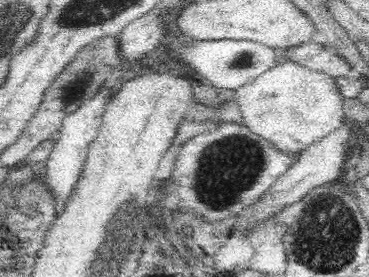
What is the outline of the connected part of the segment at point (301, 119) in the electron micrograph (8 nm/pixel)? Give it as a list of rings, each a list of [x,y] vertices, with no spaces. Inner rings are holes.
[[[293,58],[250,79],[234,95],[247,129],[288,159],[298,157],[312,143],[341,127],[347,120],[342,106],[345,98],[337,78],[314,71]]]

